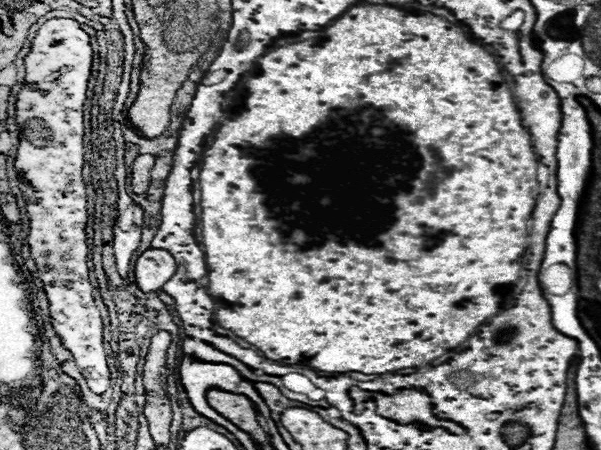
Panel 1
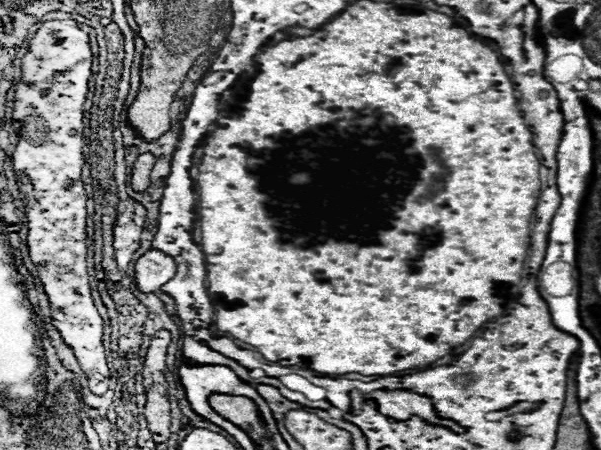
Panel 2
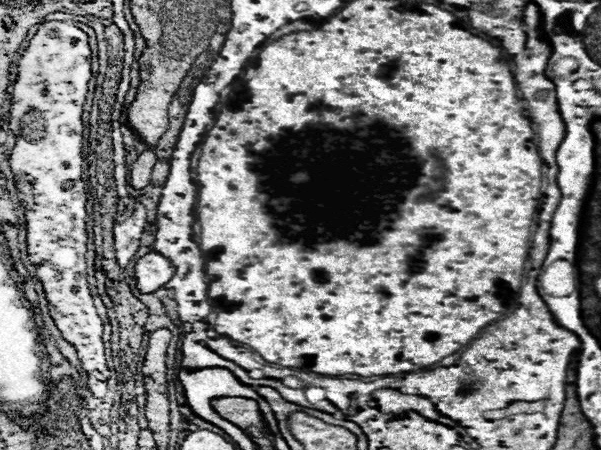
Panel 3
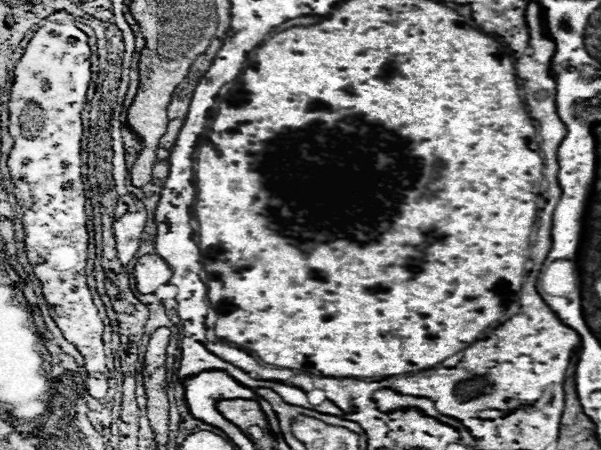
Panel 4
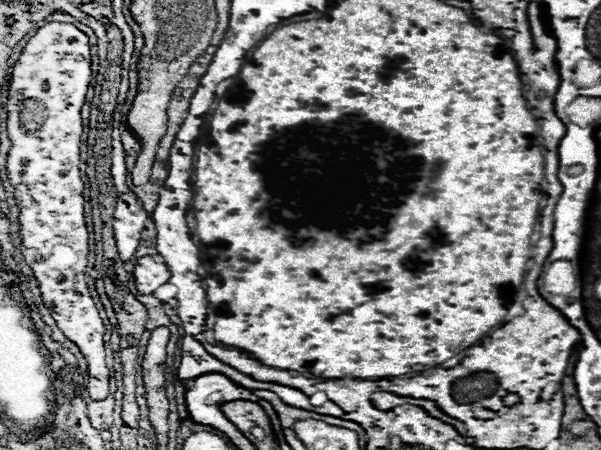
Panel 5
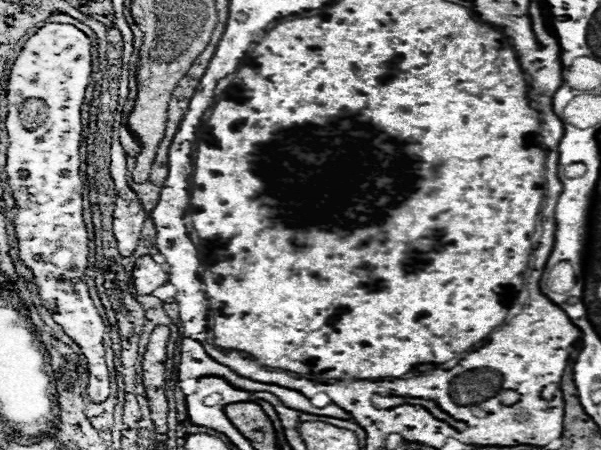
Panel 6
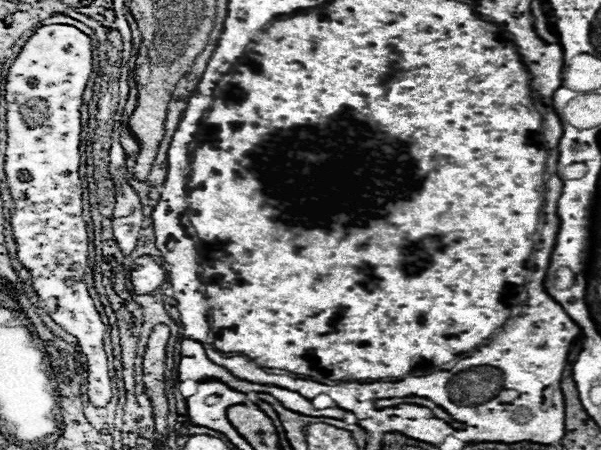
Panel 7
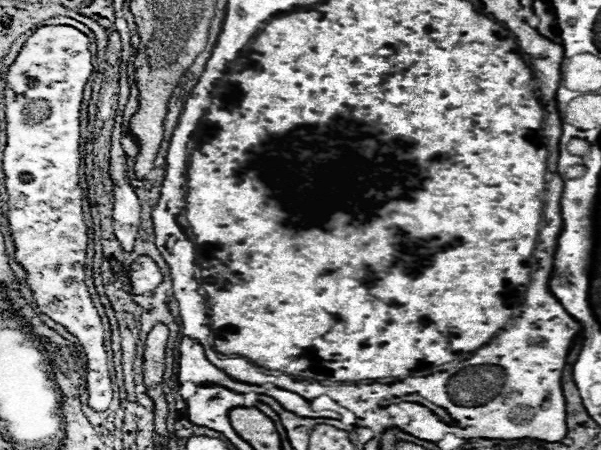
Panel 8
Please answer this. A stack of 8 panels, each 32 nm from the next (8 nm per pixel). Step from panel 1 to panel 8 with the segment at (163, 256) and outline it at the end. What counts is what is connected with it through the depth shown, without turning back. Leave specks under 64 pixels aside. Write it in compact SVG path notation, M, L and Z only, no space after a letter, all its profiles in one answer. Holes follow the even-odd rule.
M138 256L132 262L128 276L134 294L150 294L162 282L162 272L150 256Z

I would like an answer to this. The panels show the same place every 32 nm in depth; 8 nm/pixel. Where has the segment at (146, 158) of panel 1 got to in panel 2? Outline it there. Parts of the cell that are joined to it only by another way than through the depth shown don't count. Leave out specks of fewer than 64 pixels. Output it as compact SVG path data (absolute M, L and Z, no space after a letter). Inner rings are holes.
M140 154L132 166L132 178L130 178L130 186L138 192L146 190L150 186L150 172L152 166L156 164L156 156L154 154Z

